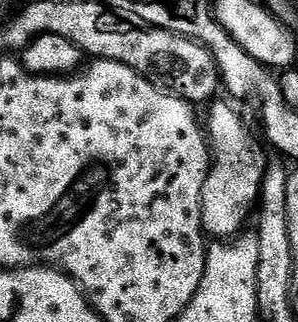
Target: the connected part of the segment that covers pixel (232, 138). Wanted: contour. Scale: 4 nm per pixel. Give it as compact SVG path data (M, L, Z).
M208 105L207 139L211 149L211 163L207 182L203 182L201 195L201 226L213 238L233 238L242 231L245 223L250 223L255 205L261 199L261 183L265 177L267 161L259 145L253 141L251 133L245 129L241 116L232 108L234 105Z

